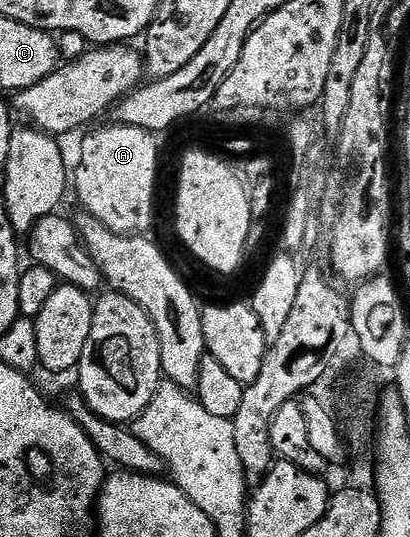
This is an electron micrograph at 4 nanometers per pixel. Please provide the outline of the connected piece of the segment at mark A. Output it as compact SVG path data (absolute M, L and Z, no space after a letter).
M122 123L95 129L83 141L79 149L79 166L73 169L73 193L79 196L88 218L94 219L114 233L143 235L151 225L155 213L155 176L159 173L159 145L156 134L141 127L129 127Z

